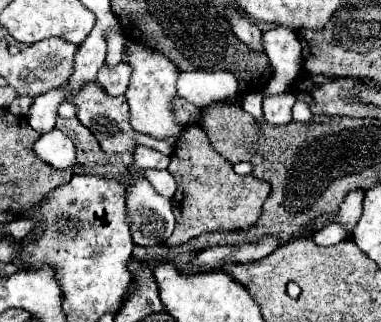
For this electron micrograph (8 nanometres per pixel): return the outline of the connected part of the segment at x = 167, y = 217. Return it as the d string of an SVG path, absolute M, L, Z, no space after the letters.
M133 173L133 183L127 189L127 211L131 215L131 233L135 245L153 247L165 243L175 225L171 203L159 195L147 179Z

